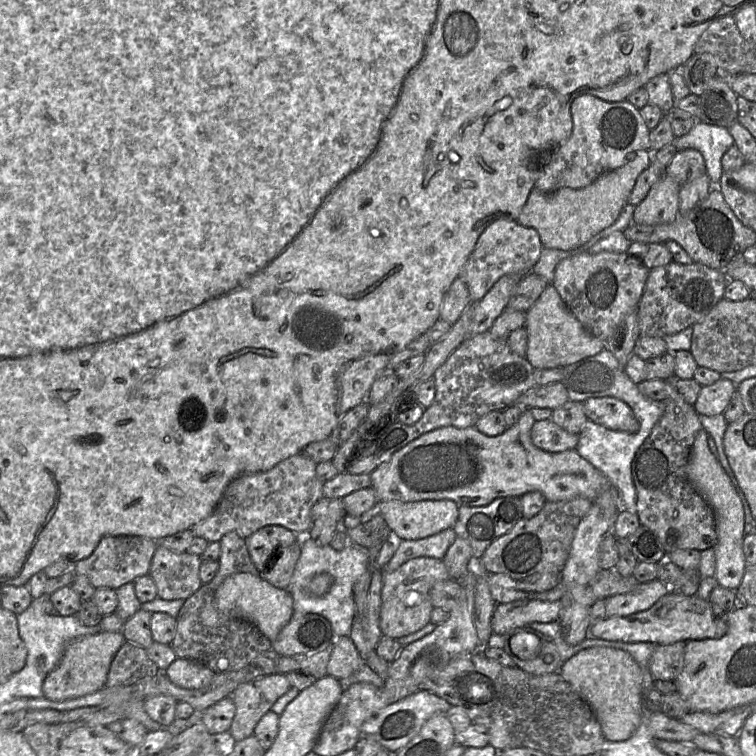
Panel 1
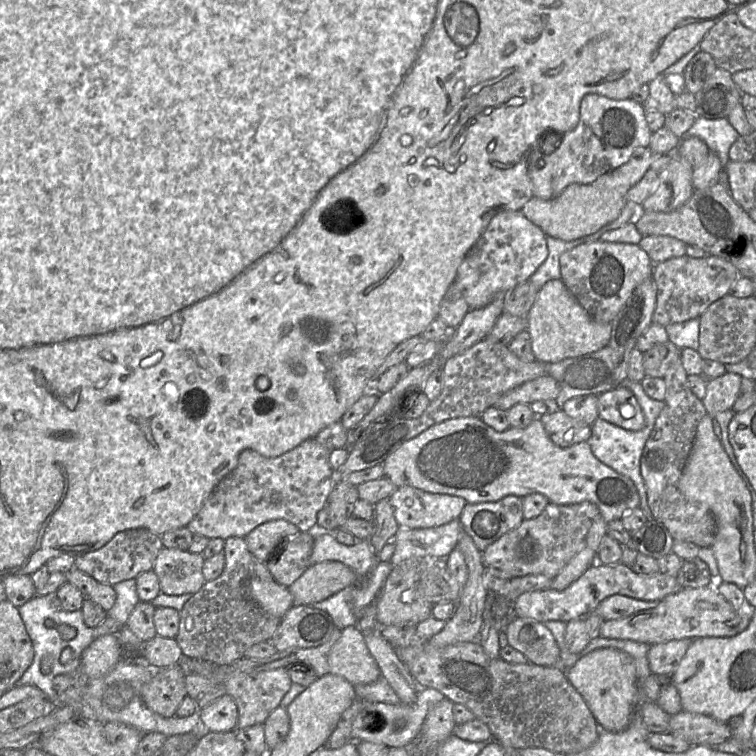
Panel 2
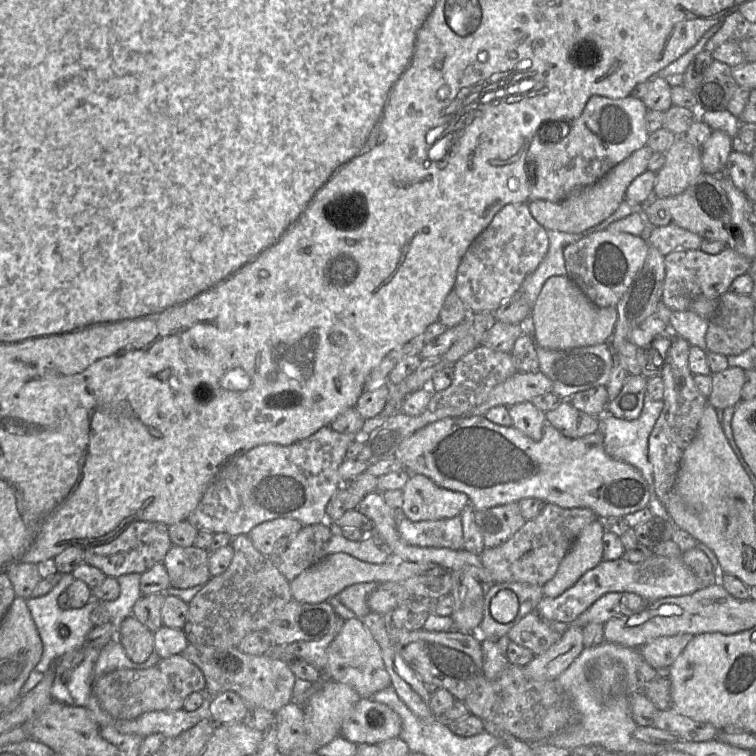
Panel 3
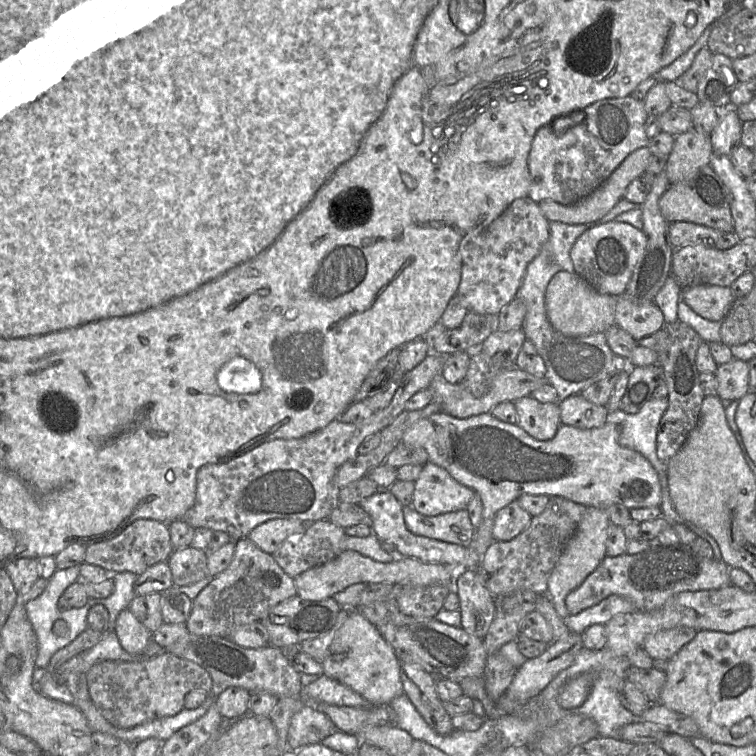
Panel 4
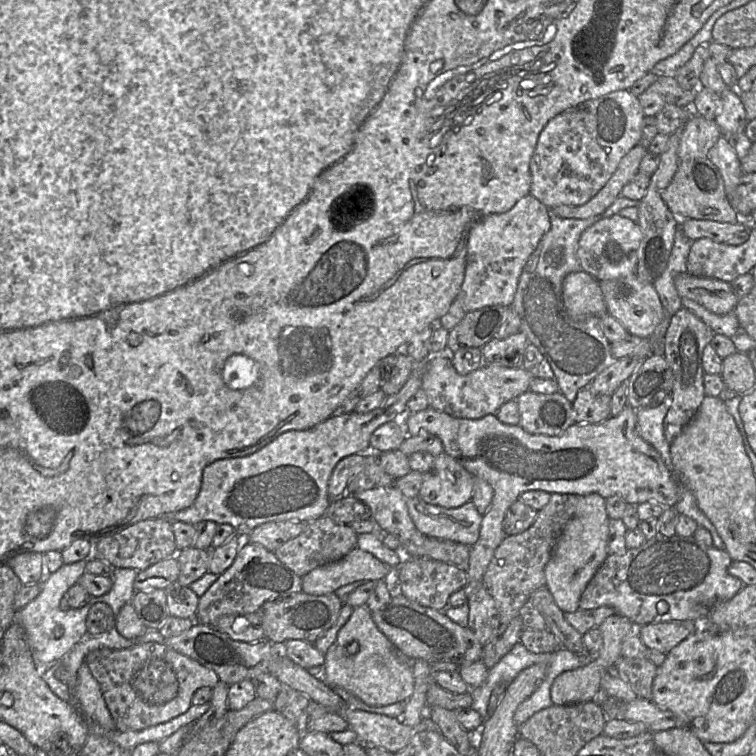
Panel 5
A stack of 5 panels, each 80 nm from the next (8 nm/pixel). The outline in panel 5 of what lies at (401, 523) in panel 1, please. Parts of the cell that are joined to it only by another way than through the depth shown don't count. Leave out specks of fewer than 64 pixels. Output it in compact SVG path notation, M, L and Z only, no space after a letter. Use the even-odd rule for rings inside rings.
M442 452L435 457L431 468L423 473L423 481L418 496L428 504L457 508L472 499L474 478L459 460Z

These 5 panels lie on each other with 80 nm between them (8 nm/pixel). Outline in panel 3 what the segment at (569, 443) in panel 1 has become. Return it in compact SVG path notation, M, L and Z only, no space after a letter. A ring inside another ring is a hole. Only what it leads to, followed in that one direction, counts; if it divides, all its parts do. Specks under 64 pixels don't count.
M562 400L551 411L545 412L546 423L565 437L577 439L600 431L600 417L588 415L575 408L569 400Z

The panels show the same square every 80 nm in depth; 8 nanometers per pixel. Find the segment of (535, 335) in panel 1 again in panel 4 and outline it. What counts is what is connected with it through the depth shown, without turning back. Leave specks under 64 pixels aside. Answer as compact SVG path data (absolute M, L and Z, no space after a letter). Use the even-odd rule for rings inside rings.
M560 271L551 278L545 292L545 307L551 325L564 335L604 333L615 324L616 296L597 292L575 272Z

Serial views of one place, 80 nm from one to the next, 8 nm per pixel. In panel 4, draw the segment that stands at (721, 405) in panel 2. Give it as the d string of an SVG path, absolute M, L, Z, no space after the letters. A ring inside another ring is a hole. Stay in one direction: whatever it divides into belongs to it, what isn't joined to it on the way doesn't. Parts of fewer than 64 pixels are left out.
M732 359L715 372L717 394L723 402L741 400L749 392L748 362Z

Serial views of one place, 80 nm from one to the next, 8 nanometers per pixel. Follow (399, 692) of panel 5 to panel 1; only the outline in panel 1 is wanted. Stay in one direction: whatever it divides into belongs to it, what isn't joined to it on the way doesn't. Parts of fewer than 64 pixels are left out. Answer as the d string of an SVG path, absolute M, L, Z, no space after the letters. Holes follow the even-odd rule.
M350 636L336 637L327 666L327 674L344 679L358 671L365 664Z

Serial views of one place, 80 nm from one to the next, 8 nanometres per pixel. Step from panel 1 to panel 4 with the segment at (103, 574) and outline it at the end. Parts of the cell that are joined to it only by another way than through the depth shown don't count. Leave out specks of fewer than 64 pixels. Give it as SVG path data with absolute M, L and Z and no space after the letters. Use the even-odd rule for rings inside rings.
M138 519L115 536L86 545L84 562L100 566L111 574L132 572L139 576L149 567L167 561L174 551L170 539L169 524L153 519Z

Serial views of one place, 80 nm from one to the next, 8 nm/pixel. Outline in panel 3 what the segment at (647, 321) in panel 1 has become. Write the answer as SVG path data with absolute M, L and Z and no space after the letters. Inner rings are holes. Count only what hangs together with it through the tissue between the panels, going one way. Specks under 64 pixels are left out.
M727 247L719 254L707 254L699 249L677 250L665 256L665 279L662 290L661 301L671 311L689 310L692 302L699 298L719 299L720 296L729 291L732 282L739 276L747 274L753 259L738 253L731 247Z

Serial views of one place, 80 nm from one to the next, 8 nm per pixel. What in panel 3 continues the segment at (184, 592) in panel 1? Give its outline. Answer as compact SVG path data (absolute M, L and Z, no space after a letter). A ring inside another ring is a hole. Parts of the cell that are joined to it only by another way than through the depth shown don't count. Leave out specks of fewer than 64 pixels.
M172 545L162 561L169 576L170 587L188 589L205 585L212 577L208 568L209 556L207 549Z

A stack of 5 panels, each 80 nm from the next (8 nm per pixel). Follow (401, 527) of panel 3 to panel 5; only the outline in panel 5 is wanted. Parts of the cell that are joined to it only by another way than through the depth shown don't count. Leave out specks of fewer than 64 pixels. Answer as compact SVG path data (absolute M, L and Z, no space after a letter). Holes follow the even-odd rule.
M419 496L406 499L409 516L423 535L472 546L479 537L483 519L470 500L457 508L428 504Z

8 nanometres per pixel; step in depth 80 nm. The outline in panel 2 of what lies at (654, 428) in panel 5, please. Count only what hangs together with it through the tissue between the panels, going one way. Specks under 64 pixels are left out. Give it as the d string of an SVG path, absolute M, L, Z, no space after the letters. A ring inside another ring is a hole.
M627 378L620 386L632 391L636 397L644 415L645 424L643 428L639 431L629 431L598 418L591 424L591 436L587 442L591 447L592 453L599 461L633 481L640 496L639 508L649 520L652 519L652 513L648 505L647 490L640 472L640 460L656 419L664 408L664 402L650 398L643 390L640 382Z

